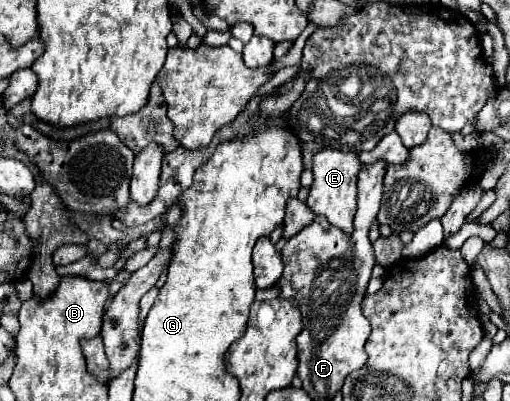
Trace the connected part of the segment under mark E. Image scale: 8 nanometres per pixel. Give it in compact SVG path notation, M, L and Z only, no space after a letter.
M324 148L314 156L314 184L310 188L308 206L318 216L324 216L332 226L340 228L342 232L352 234L352 220L356 214L356 180L362 164L358 164L358 156L354 152L340 152L332 148Z

